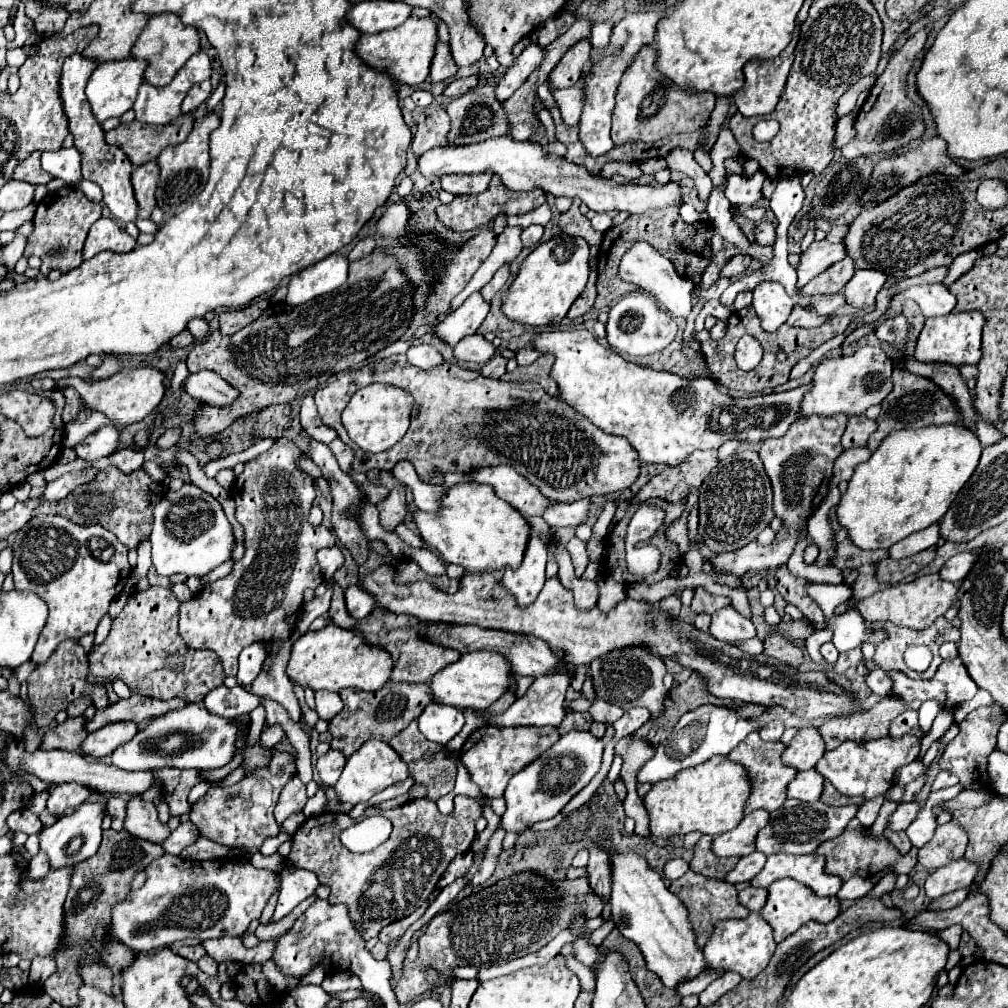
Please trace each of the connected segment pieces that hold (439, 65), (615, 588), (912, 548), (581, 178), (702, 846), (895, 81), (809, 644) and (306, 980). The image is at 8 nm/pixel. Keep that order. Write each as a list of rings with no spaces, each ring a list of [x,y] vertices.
[[[437,43],[437,49],[435,49],[435,59],[431,63],[431,75],[429,79],[435,81],[435,75],[439,75],[439,81],[443,79],[449,79],[451,77],[451,49],[449,45],[445,43]]]
[[[609,577],[599,581],[599,601],[597,601],[597,607],[599,607],[601,613],[613,611],[625,597],[627,597],[625,585],[621,585],[617,581],[611,581]]]
[[[933,523],[931,527],[923,529],[923,531],[917,531],[915,535],[895,543],[891,549],[889,549],[889,557],[891,559],[903,559],[903,557],[911,557],[931,545],[937,545],[939,541],[939,523]]]
[[[511,135],[499,139],[487,139],[483,143],[467,145],[467,147],[437,147],[426,151],[418,159],[420,172],[425,177],[441,177],[445,173],[479,173],[491,169],[497,173],[503,183],[517,191],[533,191],[543,189],[551,195],[579,197],[591,211],[609,213],[609,211],[627,211],[627,213],[647,213],[657,209],[679,209],[683,201],[681,185],[669,181],[665,185],[635,185],[635,183],[615,183],[613,179],[603,179],[599,175],[589,175],[589,171],[581,165],[567,161],[565,157],[557,157],[543,149],[543,145],[535,141],[515,141]]]
[[[703,835],[699,843],[695,845],[695,855],[691,859],[691,869],[697,873],[703,873],[707,877],[723,879],[739,861],[739,857],[717,857],[711,851],[713,835]]]
[[[917,31],[893,55],[893,59],[889,59],[887,69],[881,73],[881,77],[877,77],[869,97],[865,99],[865,103],[863,103],[859,115],[857,115],[857,123],[855,123],[857,137],[841,149],[843,157],[855,159],[855,157],[861,157],[861,155],[871,155],[871,153],[891,153],[891,151],[905,147],[913,139],[923,137],[925,121],[923,121],[921,109],[915,107],[915,103],[907,97],[907,75],[911,71],[911,65],[913,65],[917,53],[921,53],[925,41],[927,41],[927,33]]]
[[[819,629],[819,631],[815,631],[811,637],[805,639],[805,649],[807,649],[807,653],[809,653],[809,657],[811,657],[811,661],[813,661],[815,665],[823,665],[823,663],[825,663],[819,647],[821,647],[823,643],[831,641],[831,639],[833,639],[833,633],[831,633],[829,629]]]
[[[318,966],[309,975],[305,976],[303,979],[301,979],[298,983],[298,986],[301,985],[321,985],[323,982],[323,979],[326,977],[326,971],[324,968]]]

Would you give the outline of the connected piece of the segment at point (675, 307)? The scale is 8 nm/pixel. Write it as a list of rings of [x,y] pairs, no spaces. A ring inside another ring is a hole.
[[[635,243],[621,259],[619,263],[619,277],[623,281],[629,281],[629,283],[635,283],[639,285],[641,289],[649,291],[651,295],[657,297],[657,301],[663,305],[663,309],[677,317],[677,319],[687,319],[691,309],[693,309],[693,303],[691,303],[691,293],[695,289],[693,281],[691,279],[683,279],[681,275],[675,273],[675,267],[671,261],[667,261],[659,251],[655,251],[649,243]]]

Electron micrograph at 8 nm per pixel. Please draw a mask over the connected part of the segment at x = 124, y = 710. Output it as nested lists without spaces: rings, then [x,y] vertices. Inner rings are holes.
[[[133,693],[129,699],[119,699],[115,705],[109,705],[103,711],[97,711],[93,719],[87,721],[87,729],[95,731],[101,729],[107,723],[115,721],[135,721],[143,723],[149,719],[155,719],[159,715],[165,715],[167,711],[181,709],[187,703],[183,699],[171,699],[171,701],[159,701],[153,697],[145,697],[139,693]]]

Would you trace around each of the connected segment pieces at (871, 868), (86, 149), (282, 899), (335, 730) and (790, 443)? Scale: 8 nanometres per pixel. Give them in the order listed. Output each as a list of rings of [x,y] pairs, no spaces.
[[[851,819],[851,823],[847,825],[847,831],[843,831],[843,835],[839,835],[839,839],[831,839],[827,843],[821,843],[817,855],[823,855],[827,859],[827,873],[841,875],[843,881],[853,877],[855,873],[861,877],[871,877],[879,871],[909,873],[917,863],[917,849],[915,847],[911,847],[911,851],[907,855],[901,855],[891,843],[877,843],[873,837],[869,837],[865,827],[857,819]]]
[[[81,53],[69,55],[63,63],[63,73],[61,73],[61,99],[63,99],[63,109],[65,115],[69,119],[69,131],[75,137],[75,149],[81,153],[81,173],[85,179],[95,181],[101,191],[103,191],[103,203],[111,209],[111,213],[121,219],[121,221],[137,221],[137,213],[139,213],[139,205],[135,199],[135,191],[131,185],[131,161],[127,159],[127,155],[119,149],[113,147],[105,141],[105,131],[103,127],[97,123],[97,119],[91,113],[89,101],[85,97],[85,85],[87,79],[91,75],[91,71],[95,69],[95,63],[91,63],[91,57],[85,57]]]
[[[285,865],[285,869],[279,875],[281,875],[279,901],[277,901],[271,923],[281,921],[301,901],[305,901],[309,895],[313,895],[315,889],[319,887],[319,879],[309,869],[297,869],[295,865]]]
[[[387,681],[379,691],[361,691],[361,689],[343,689],[339,691],[343,699],[343,711],[329,721],[329,733],[333,735],[331,749],[343,751],[345,757],[351,757],[365,741],[369,739],[393,739],[403,727],[415,721],[421,711],[433,701],[427,685],[419,683],[401,683]]]
[[[833,415],[833,417],[811,417],[795,421],[789,431],[775,439],[765,439],[759,447],[759,457],[765,465],[765,471],[773,485],[773,511],[783,521],[783,527],[775,535],[775,541],[767,547],[757,543],[749,543],[739,551],[731,551],[727,555],[713,555],[711,563],[717,571],[731,573],[731,575],[745,575],[747,571],[769,571],[781,567],[791,557],[801,533],[807,527],[809,515],[819,507],[829,491],[829,481],[833,475],[833,465],[837,457],[843,453],[841,435],[847,425],[847,415]]]

